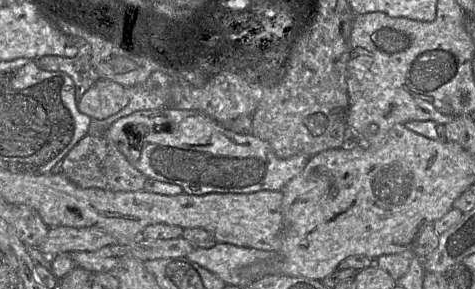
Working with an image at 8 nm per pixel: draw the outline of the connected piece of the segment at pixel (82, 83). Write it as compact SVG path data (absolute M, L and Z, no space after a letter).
M66 35L66 44L78 48L75 57L47 55L32 61L42 70L69 75L75 85L75 98L78 103L83 94L99 80L99 75L92 66L92 48L83 38Z

